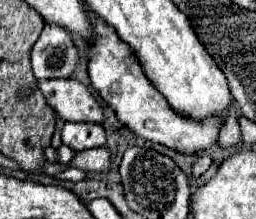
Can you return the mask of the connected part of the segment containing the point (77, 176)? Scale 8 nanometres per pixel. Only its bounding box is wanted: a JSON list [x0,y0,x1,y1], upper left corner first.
[55,167,86,182]

